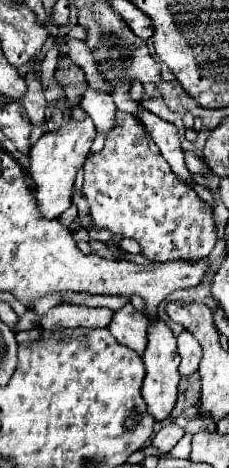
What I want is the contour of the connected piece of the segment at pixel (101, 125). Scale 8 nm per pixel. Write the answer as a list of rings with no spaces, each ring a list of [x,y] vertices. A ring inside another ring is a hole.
[[[88,88],[80,102],[80,108],[94,120],[98,132],[108,134],[116,126],[116,110],[118,108],[110,94],[94,92],[92,88]]]

